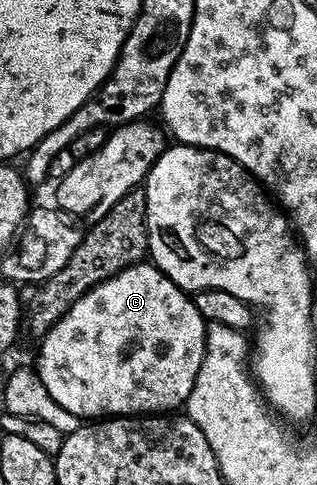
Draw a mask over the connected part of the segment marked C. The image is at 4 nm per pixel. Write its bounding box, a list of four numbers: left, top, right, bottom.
[39,261,206,420]

